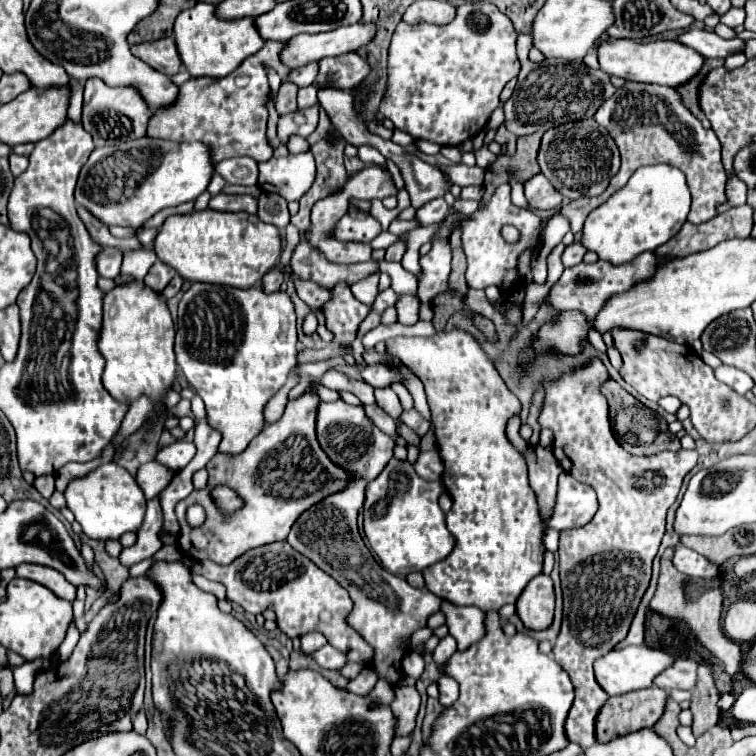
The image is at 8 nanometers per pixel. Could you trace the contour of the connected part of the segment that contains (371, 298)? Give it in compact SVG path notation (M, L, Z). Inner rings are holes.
M377 271L367 278L354 283L351 286L353 293L358 293L358 300L366 302L367 305L372 305L375 301L378 292L380 272Z

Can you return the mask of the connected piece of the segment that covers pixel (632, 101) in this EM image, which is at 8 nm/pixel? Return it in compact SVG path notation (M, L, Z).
M627 82L607 102L603 102L603 106L595 114L595 120L615 140L621 152L621 170L617 172L617 176L611 178L611 184L603 194L595 198L579 198L559 208L559 214L563 214L569 220L573 234L577 234L583 228L583 220L593 208L597 208L611 194L623 188L627 180L633 176L633 172L645 164L671 164L687 176L687 186L693 198L687 216L689 222L701 224L715 216L717 202L725 200L725 184L727 184L727 176L721 164L721 144L715 132L705 130L703 124L683 106L681 96L675 90L659 84Z

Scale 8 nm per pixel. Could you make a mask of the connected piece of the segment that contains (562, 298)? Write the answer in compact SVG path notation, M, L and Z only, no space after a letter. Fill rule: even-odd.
M647 252L647 254L639 254L637 258L633 258L631 262L627 264L621 264L621 266L613 266L611 262L605 262L605 260L597 260L593 264L577 264L577 266L571 266L571 268L565 268L563 276L559 278L559 282L551 288L549 296L545 298L545 302L555 308L555 310L581 310L585 312L587 316L595 316L599 306L603 306L603 302L611 296L611 294L617 294L617 292L625 292L629 290L635 282L641 282L645 278L649 278L657 264L663 262L663 260L671 260L671 258L655 258L653 252Z

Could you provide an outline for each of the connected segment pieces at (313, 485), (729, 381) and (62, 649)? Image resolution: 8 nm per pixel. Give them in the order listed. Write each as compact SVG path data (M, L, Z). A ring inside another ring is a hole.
M307 390L297 400L287 402L283 416L275 424L263 428L241 454L231 456L219 452L211 458L211 462L207 464L207 486L203 490L193 490L175 506L175 514L181 526L177 544L185 558L191 558L195 562L211 560L215 564L227 566L255 546L285 540L291 524L301 514L301 510L311 508L313 502L319 502L327 494L333 494L335 490L347 486L347 472L339 470L339 466L335 466L327 458L317 442L315 422L319 402L319 396ZM215 486L233 488L235 494L243 498L243 508L235 510L233 514L221 512L215 506L215 498L211 496L211 490ZM189 504L201 504L205 508L207 520L203 526L189 528L185 520L185 508Z
M719 366L715 368L715 378L723 384L727 384L729 388L733 388L737 394L747 394L755 382L751 380L751 376L747 376L745 372L741 372L739 368L733 368L733 366Z
M73 620L69 626L71 626L71 628L67 628L67 636L65 636L65 640L63 640L63 646L59 646L59 654L57 654L59 662L63 662L63 660L73 652L75 644L77 644L77 640L79 640L79 630L77 630L77 626L75 626L75 620Z

